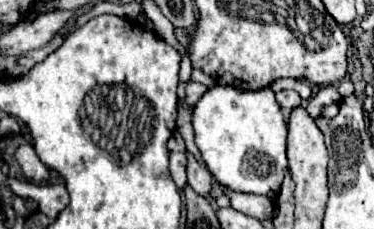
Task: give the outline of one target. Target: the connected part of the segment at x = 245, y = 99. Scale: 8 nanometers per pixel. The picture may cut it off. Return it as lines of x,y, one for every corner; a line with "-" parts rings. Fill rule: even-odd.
233,86
209,88
193,108
195,144
215,180
235,192
277,198
287,172
287,124
271,88
239,92

